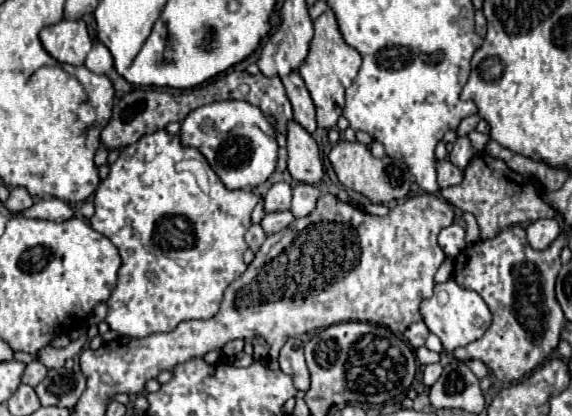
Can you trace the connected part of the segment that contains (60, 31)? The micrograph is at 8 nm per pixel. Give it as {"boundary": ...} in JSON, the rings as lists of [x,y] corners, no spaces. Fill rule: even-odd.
{"boundary":[[[61,20],[59,24],[53,24],[53,26],[43,28],[41,34],[39,34],[39,38],[43,42],[43,48],[55,60],[67,62],[67,64],[73,64],[73,66],[83,66],[85,56],[91,50],[91,38],[89,38],[89,32],[87,32],[87,24],[83,20]]]}

